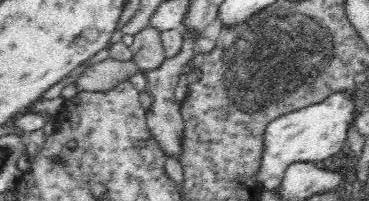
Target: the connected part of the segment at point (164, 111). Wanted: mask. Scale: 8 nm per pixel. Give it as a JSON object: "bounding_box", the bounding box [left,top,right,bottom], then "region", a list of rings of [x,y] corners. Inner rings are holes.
{"bounding_box":[144,26,198,157],"region":[[[185,26],[181,31],[183,33],[181,49],[174,56],[169,56],[164,60],[160,68],[144,71],[147,80],[145,92],[152,98],[152,106],[146,111],[146,125],[163,153],[168,157],[179,157],[180,152],[182,152],[180,138],[185,122],[181,116],[181,103],[176,101],[175,91],[179,84],[180,75],[192,65],[192,58],[198,51],[196,42],[198,31],[196,29],[190,31]]]}

